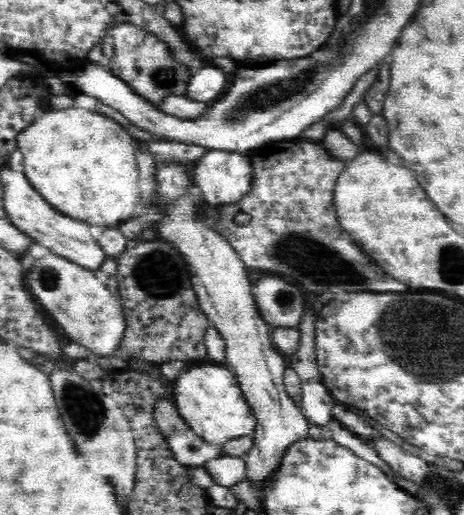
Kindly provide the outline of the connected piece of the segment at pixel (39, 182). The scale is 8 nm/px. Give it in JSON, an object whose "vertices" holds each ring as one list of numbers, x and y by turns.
{"vertices":[[56,108,36,117,16,135,23,155,23,174,46,201,88,226,120,227,134,218,139,203,134,139,112,117,90,109]]}

